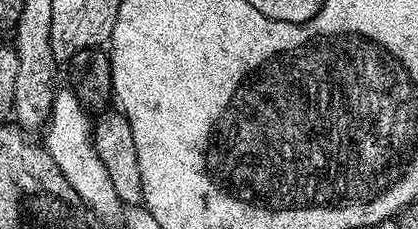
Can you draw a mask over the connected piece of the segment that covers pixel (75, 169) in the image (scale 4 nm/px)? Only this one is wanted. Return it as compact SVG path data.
M57 90L52 102L52 113L48 117L46 132L48 131L48 142L46 148L50 157L57 162L58 168L66 177L66 181L77 190L77 193L85 200L89 207L101 209L110 200L109 192L112 182L108 176L106 165L98 157L98 153L92 148L93 124L88 123L89 112L81 105L75 90Z

